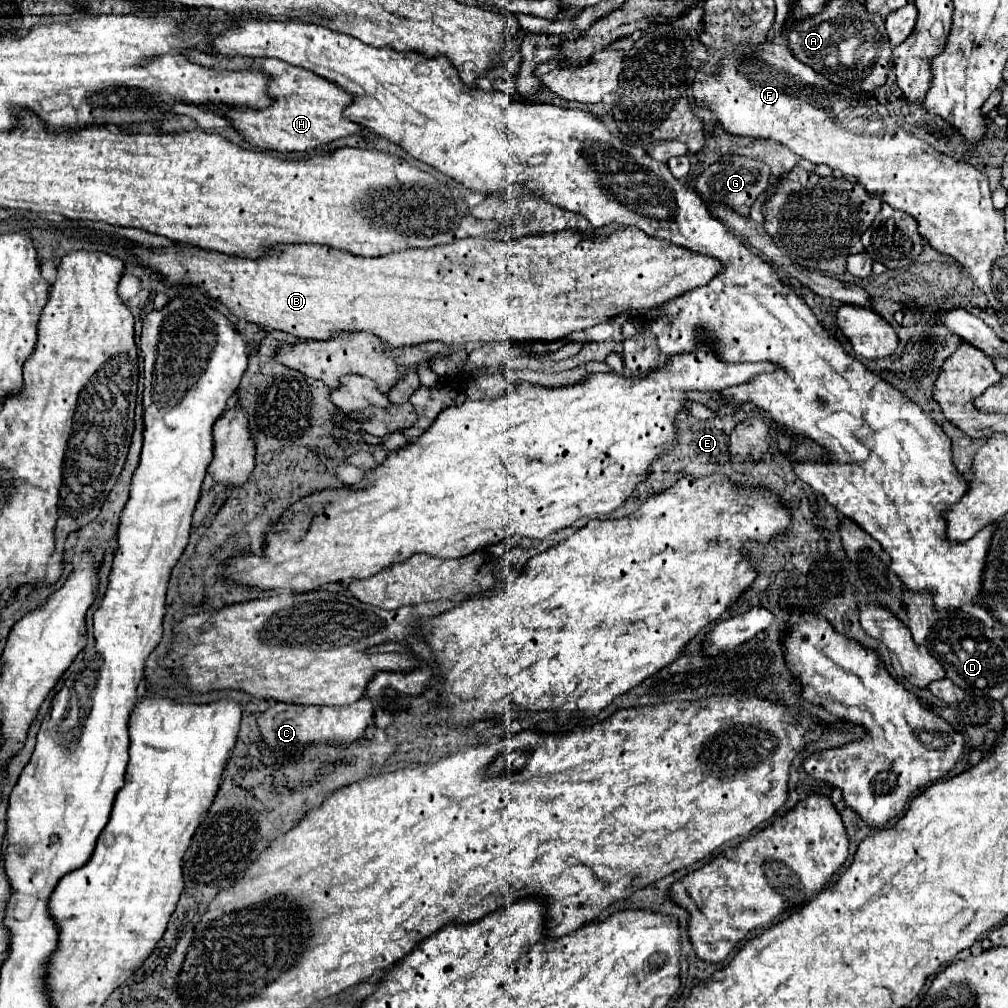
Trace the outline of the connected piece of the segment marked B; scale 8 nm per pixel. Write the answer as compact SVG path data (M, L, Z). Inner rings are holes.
M607 224L605 228L597 228L597 232L583 234L583 232L557 232L557 234L541 234L541 236L523 236L521 240L493 240L493 238L463 238L445 246L433 246L433 248L409 248L409 250L397 250L385 256L355 256L351 252L341 252L337 248L329 246L317 246L317 244L287 244L277 246L273 252L269 252L265 258L251 260L243 256L225 256L221 252L201 250L195 246L183 246L183 248L167 248L167 250L145 250L135 248L137 260L153 270L157 270L167 282L171 284L197 284L201 286L211 298L221 300L237 318L245 318L249 322L257 322L261 326L269 326L275 330L289 332L297 338L313 338L313 340L325 340L333 338L335 332L369 332L383 340L389 348L401 348L401 346L417 346L425 342L443 342L449 346L461 348L467 342L511 342L511 340L559 340L565 338L571 332L587 330L599 322L613 320L619 314L633 310L651 310L665 304L665 300L673 300L693 288L709 284L713 276L717 276L725 266L719 260L713 260L711 256L689 252L687 248L677 248L675 244L667 244L663 240L657 240L653 236L645 236L639 228L633 226L619 226L619 224Z

